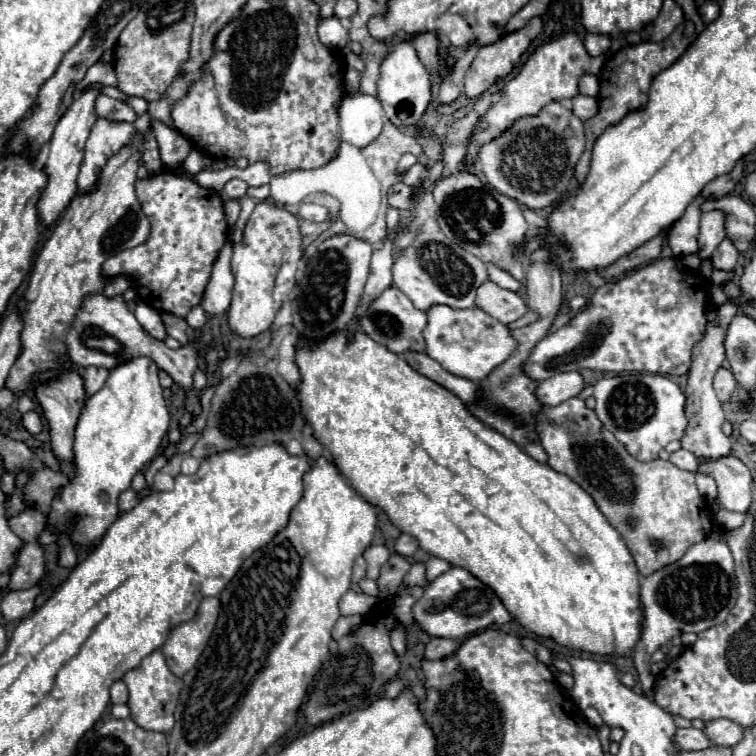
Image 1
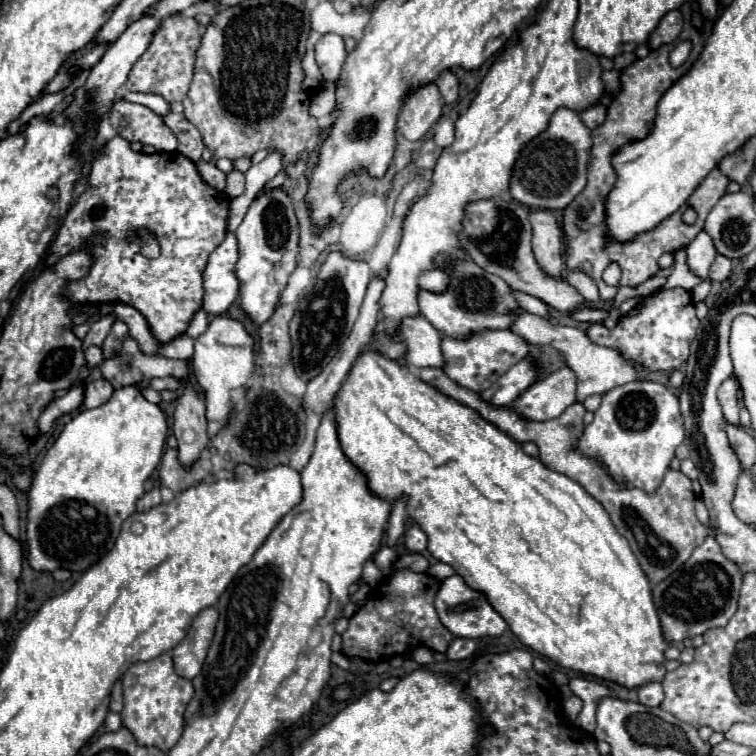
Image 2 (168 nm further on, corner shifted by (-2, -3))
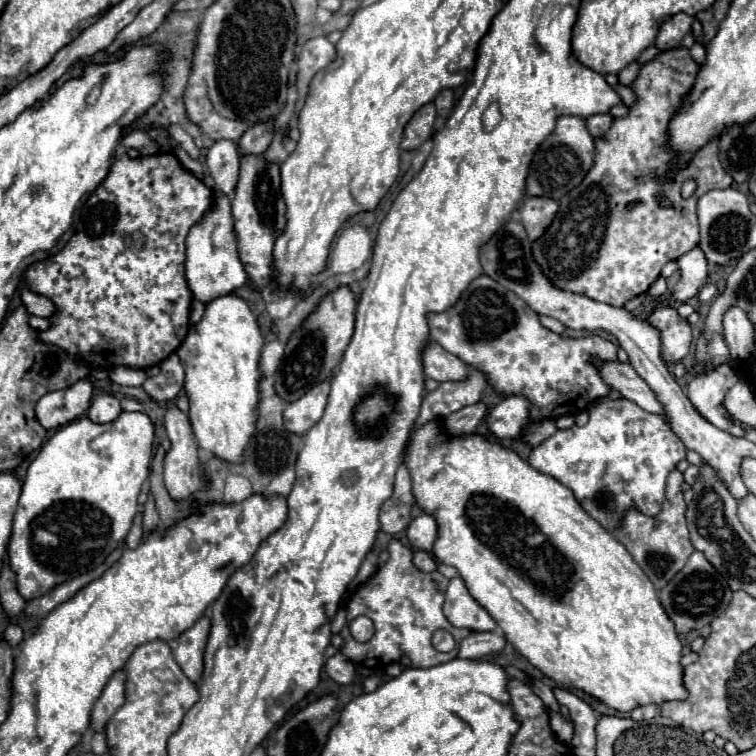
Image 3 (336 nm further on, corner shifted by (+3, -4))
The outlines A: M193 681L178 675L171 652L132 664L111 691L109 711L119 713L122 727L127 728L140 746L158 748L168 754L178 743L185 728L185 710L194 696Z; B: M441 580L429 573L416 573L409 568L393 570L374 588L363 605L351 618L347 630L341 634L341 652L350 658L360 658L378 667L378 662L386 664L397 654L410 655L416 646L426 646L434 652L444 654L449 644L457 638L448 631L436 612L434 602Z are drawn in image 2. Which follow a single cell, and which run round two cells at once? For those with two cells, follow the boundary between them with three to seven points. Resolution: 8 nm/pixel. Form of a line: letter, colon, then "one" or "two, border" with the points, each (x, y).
A: two, border (120, 680), (122, 706), (119, 713)
B: one

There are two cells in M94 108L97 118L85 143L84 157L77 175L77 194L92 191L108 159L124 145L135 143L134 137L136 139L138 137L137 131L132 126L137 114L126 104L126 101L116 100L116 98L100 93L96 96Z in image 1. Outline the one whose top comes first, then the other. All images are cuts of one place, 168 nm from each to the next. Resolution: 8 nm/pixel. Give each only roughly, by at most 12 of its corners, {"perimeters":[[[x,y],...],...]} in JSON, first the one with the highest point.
{"perimeters":[[[98,94],[97,116],[111,121],[133,123],[135,111],[126,101]],[[97,116],[77,175],[92,191],[108,159],[138,134],[132,123]]]}

